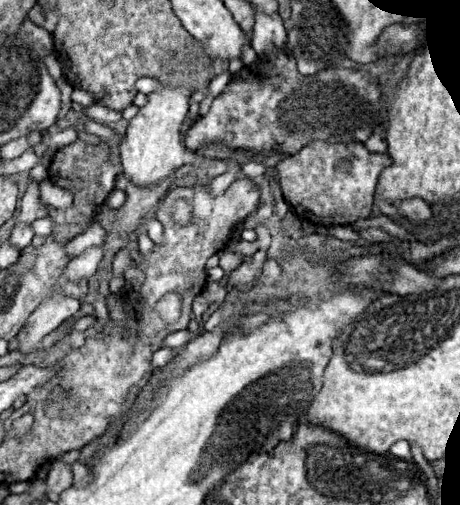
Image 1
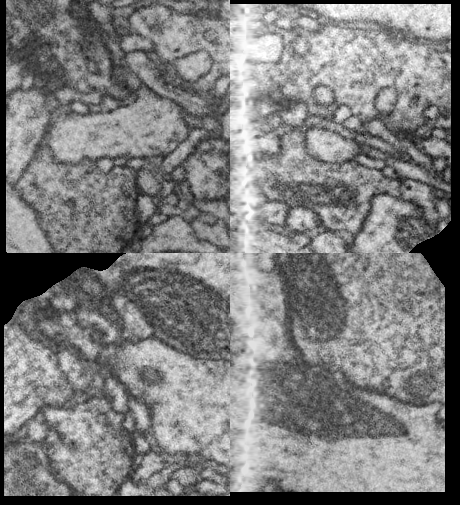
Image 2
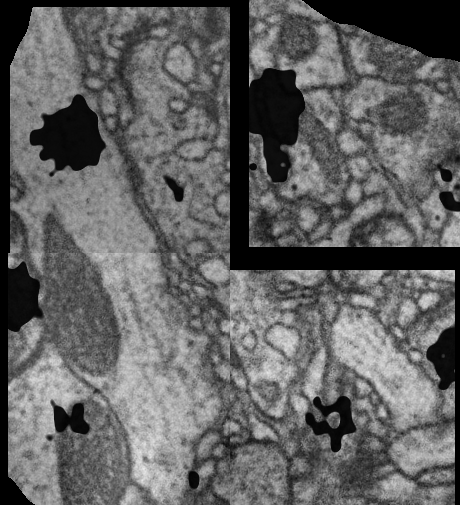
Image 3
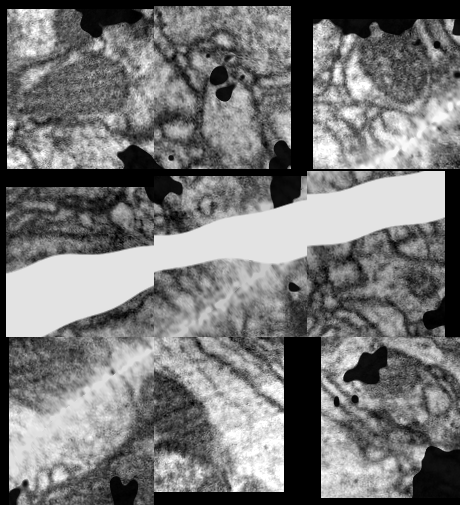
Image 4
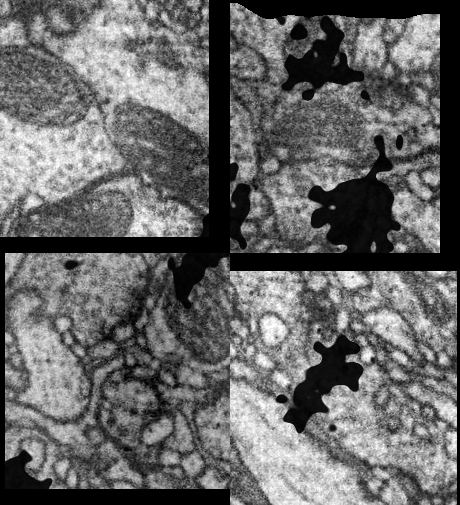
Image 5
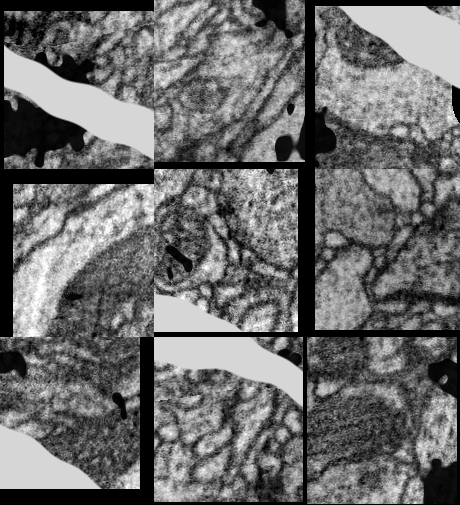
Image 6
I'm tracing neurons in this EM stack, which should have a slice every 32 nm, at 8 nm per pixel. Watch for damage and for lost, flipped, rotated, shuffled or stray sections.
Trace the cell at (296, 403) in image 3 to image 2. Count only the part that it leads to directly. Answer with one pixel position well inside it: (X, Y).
(134, 43)

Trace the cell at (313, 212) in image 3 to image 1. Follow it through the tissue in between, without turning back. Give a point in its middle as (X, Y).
(80, 268)

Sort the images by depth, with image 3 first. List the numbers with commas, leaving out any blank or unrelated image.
3, 2, 5, 1, 6, 4

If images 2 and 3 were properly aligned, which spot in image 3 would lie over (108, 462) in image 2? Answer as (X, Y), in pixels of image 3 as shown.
(247, 463)

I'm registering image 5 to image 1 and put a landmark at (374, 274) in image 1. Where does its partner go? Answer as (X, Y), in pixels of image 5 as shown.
(48, 25)

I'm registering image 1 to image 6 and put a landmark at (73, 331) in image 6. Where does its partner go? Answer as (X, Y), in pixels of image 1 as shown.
(230, 448)

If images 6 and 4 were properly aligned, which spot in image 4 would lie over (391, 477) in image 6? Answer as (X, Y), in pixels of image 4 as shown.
(41, 143)

